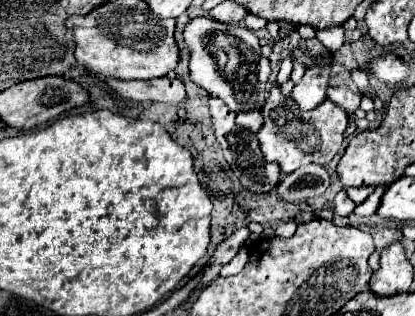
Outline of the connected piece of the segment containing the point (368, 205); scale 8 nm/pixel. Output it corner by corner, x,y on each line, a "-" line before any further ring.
385,186
381,188
375,188
375,192
363,202
363,204
359,204
357,208
355,208
355,216
359,216
359,218
369,218
369,216
373,216
375,214
375,210
377,210
377,204
379,204
379,198
381,198
381,192
385,190

